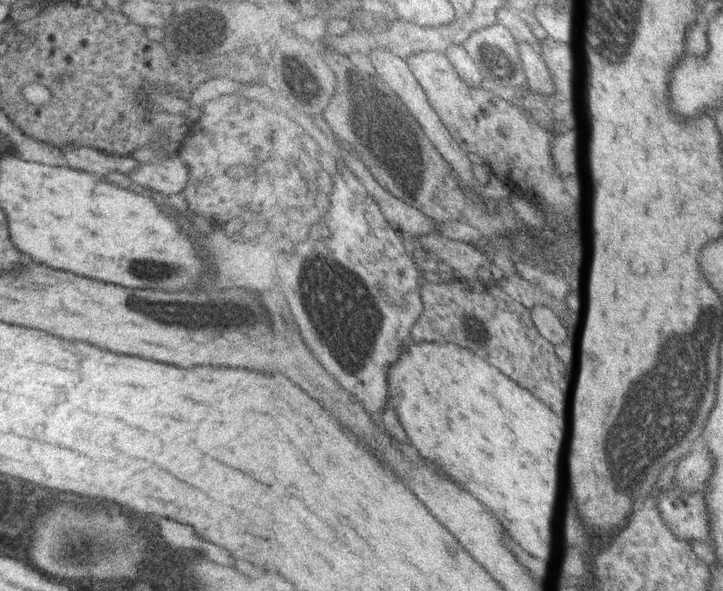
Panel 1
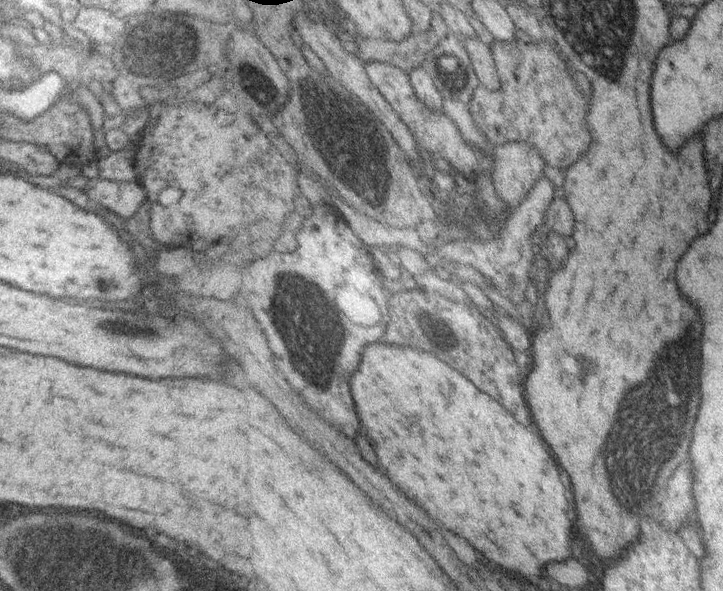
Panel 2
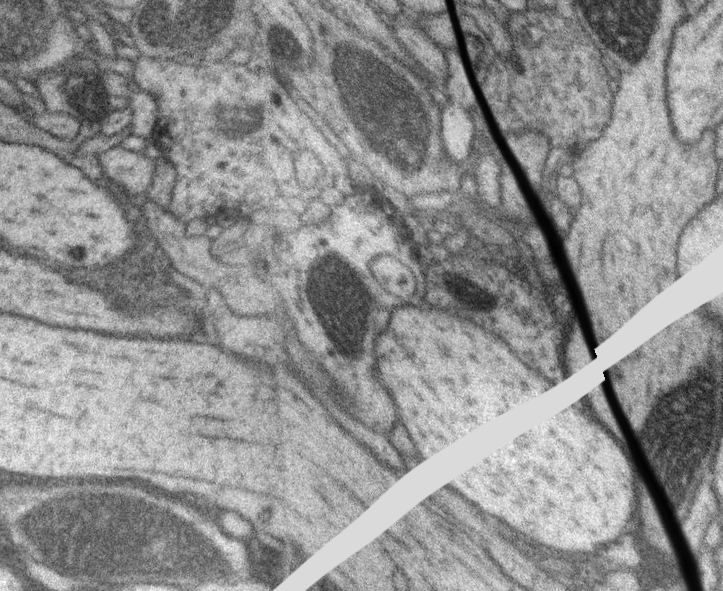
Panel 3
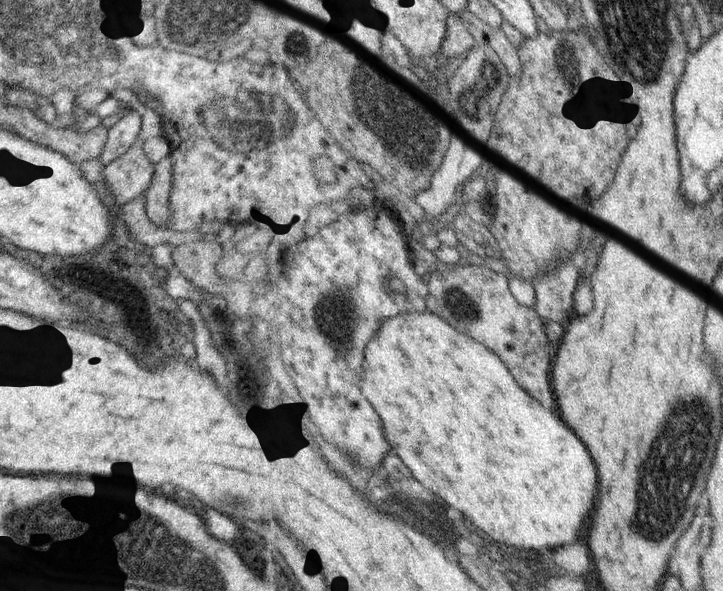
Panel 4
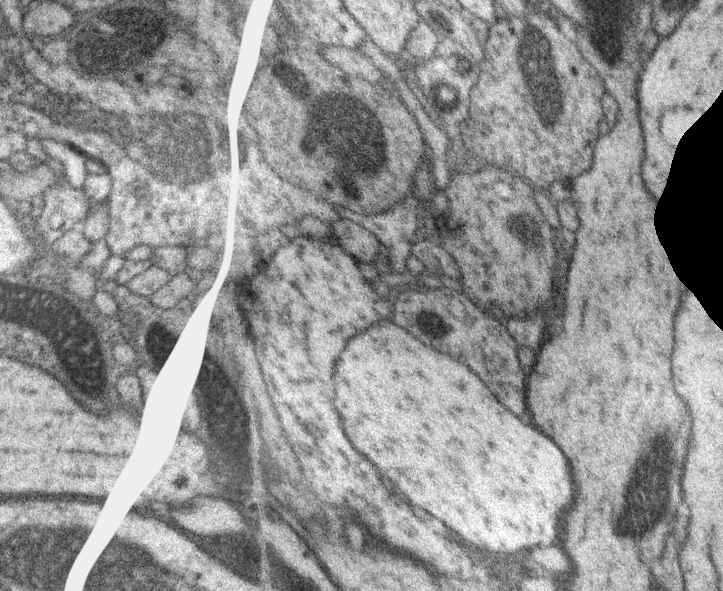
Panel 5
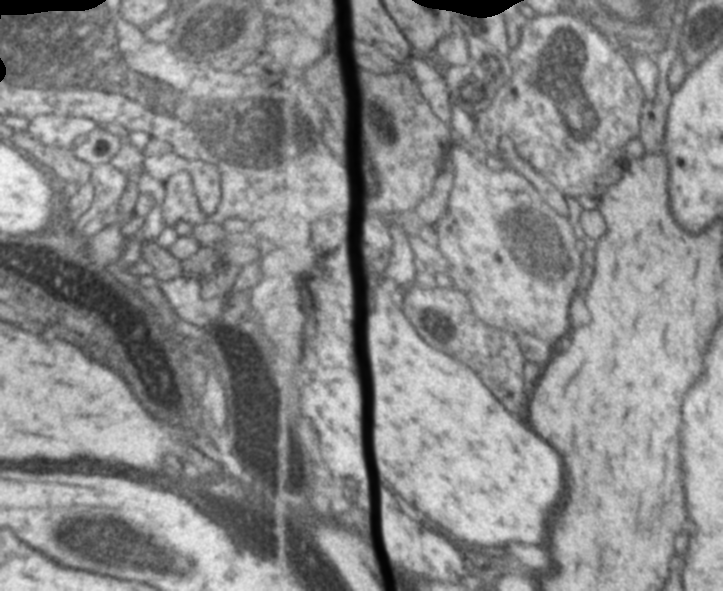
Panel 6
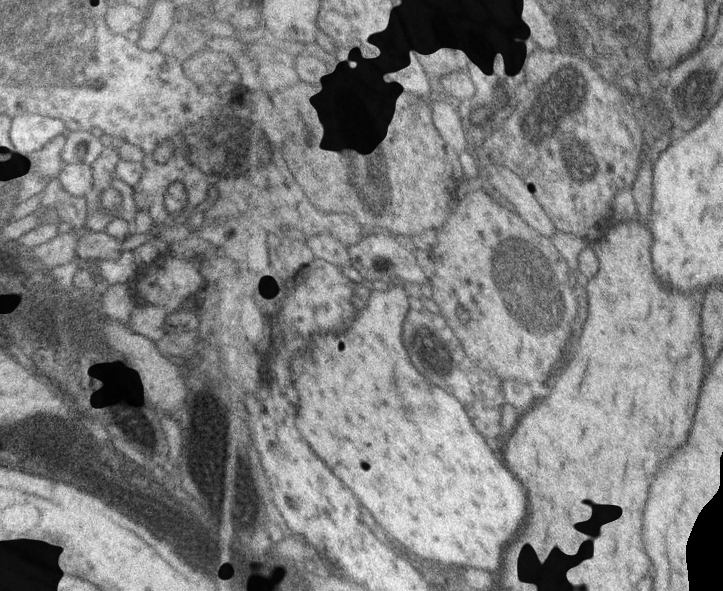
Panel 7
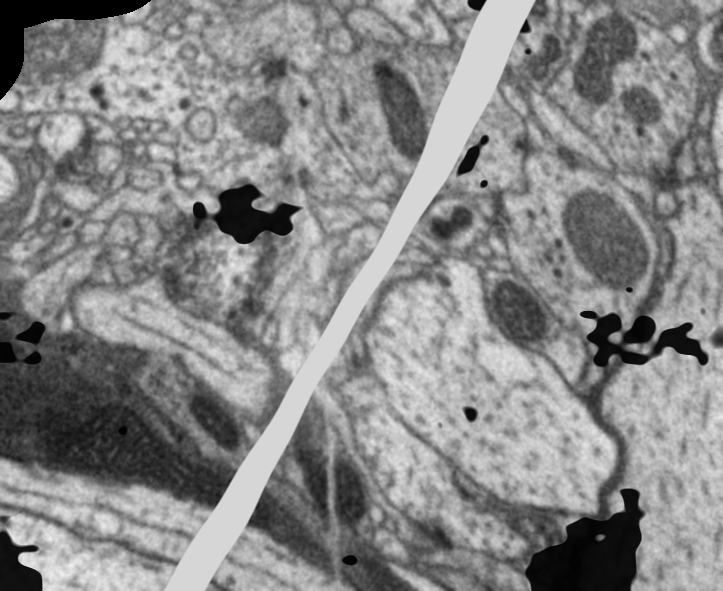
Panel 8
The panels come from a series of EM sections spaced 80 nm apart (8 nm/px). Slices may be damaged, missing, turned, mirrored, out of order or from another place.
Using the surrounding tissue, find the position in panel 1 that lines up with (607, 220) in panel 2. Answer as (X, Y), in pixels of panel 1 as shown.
(614, 217)

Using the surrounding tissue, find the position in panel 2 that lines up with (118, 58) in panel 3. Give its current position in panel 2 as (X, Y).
(96, 90)

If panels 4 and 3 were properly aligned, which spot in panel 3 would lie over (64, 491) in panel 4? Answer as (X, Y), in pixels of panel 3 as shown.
(77, 492)

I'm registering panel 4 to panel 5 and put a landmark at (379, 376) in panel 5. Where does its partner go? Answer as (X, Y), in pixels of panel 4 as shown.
(405, 360)

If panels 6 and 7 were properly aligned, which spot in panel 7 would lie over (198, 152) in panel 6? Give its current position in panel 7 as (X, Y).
(171, 162)

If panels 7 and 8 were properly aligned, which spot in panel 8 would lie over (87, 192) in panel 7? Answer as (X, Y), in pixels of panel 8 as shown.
(129, 183)

